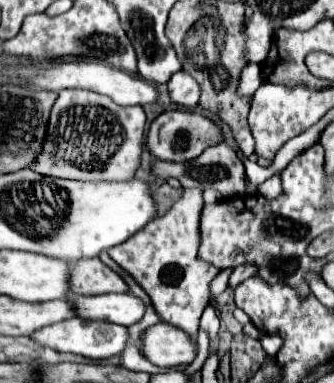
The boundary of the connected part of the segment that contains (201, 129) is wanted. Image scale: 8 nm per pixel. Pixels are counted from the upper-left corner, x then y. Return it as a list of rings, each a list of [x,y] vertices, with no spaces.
[[[173,109],[173,111],[165,111],[161,113],[149,127],[149,135],[147,135],[147,145],[151,149],[153,155],[157,155],[163,161],[191,161],[197,159],[201,155],[201,151],[205,151],[207,147],[225,141],[225,135],[221,133],[221,129],[203,113],[199,111],[187,111],[187,109]]]

